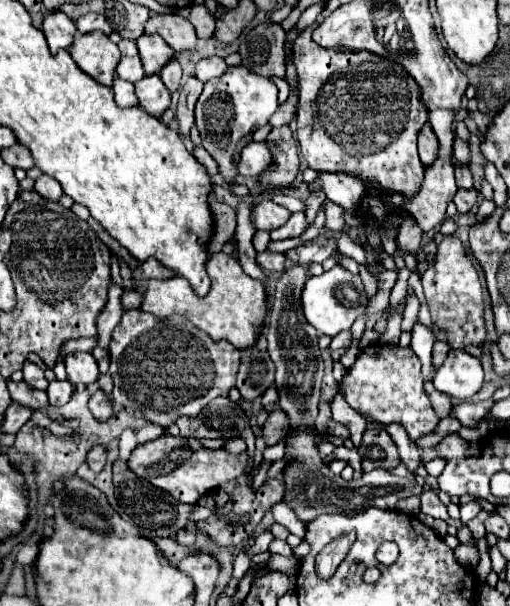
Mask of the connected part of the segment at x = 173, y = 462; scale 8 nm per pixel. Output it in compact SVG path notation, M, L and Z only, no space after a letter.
M163 435L155 441L139 445L129 457L129 469L135 475L147 479L151 485L171 493L177 501L195 505L199 497L207 495L207 493L215 491L219 485L243 475L247 471L247 453L229 455L227 451L207 449L197 439Z

